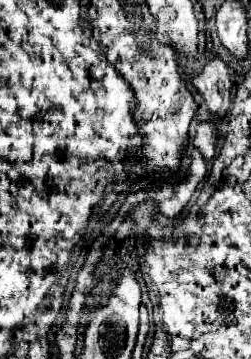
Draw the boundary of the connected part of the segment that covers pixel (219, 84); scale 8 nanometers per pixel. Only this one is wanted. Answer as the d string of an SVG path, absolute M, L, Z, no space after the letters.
M213 55L209 61L205 61L205 65L199 67L199 71L193 71L191 83L203 95L211 113L217 115L227 113L231 105L231 97L229 97L231 79L229 79L227 65L219 55Z

